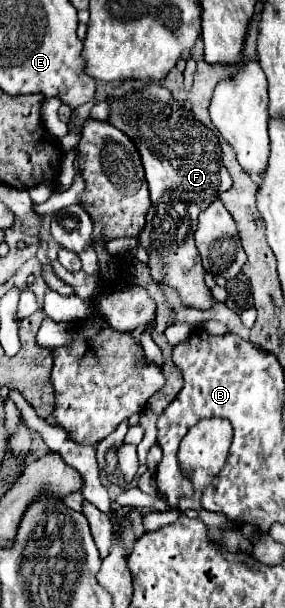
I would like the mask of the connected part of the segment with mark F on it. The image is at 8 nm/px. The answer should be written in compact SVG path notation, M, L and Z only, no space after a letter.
M139 81L137 87L127 91L123 97L107 97L107 103L111 105L107 123L111 123L119 131L123 131L127 137L131 137L131 141L135 141L135 147L139 149L139 155L143 161L145 179L149 183L151 209L147 213L147 225L145 225L145 231L141 233L139 241L149 249L151 277L155 283L175 287L183 305L191 305L197 309L209 309L215 299L203 281L205 269L201 265L201 257L195 247L193 235L197 229L199 213L203 209L207 209L223 191L227 191L231 187L229 171L221 161L223 153L219 149L219 139L215 137L213 131L209 131L203 123L199 123L179 101L175 101L171 91L167 91L157 81Z

